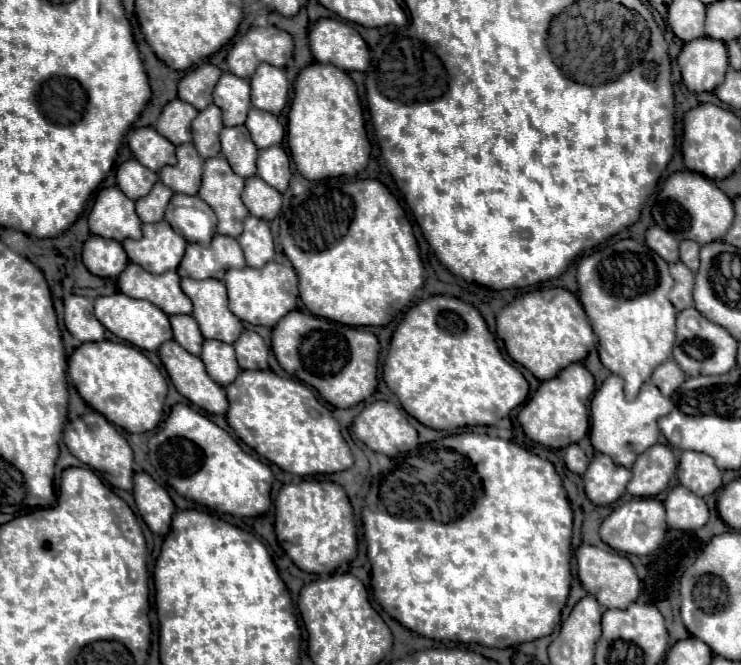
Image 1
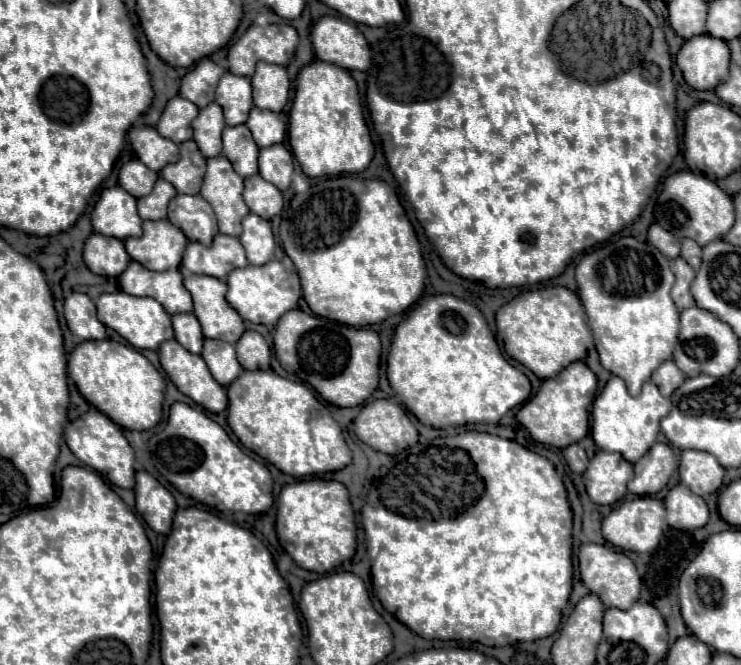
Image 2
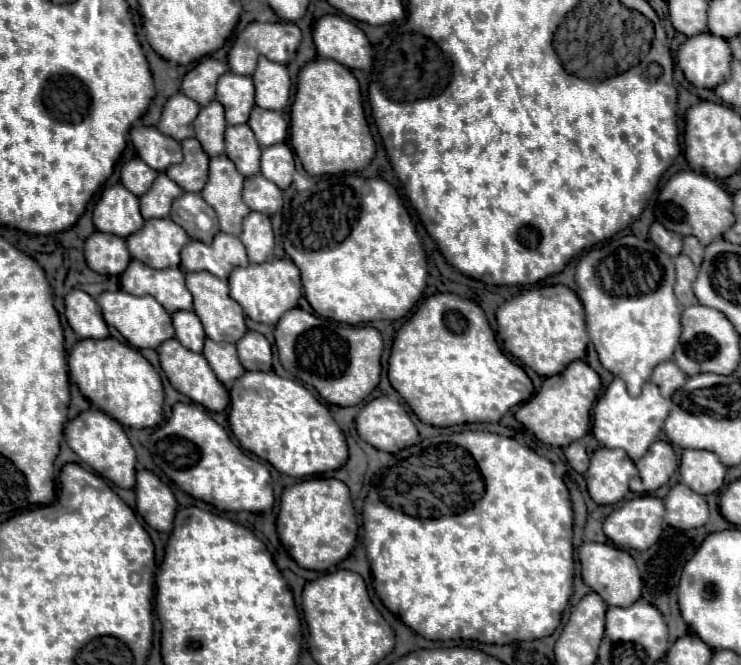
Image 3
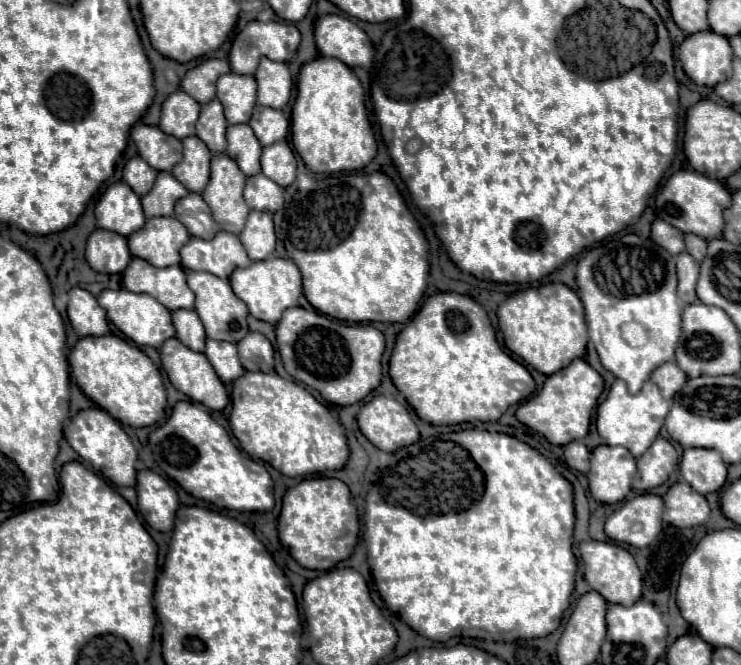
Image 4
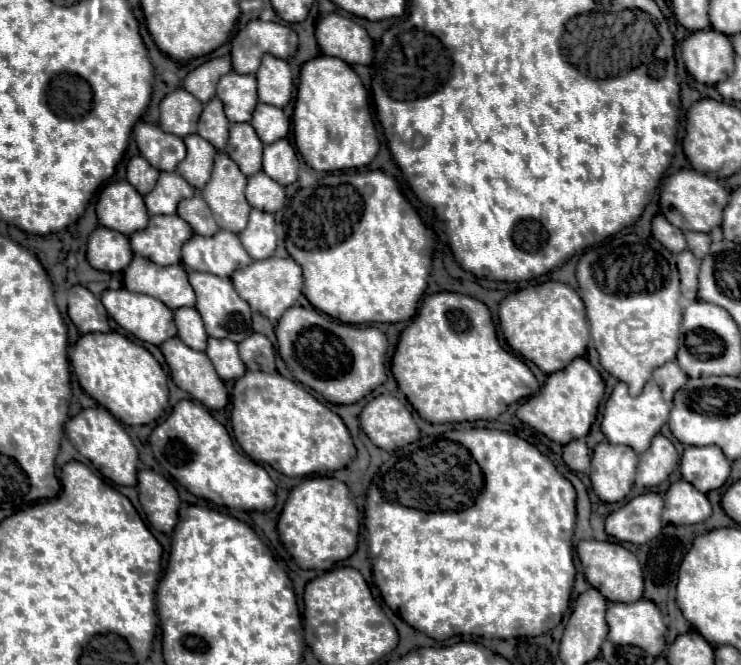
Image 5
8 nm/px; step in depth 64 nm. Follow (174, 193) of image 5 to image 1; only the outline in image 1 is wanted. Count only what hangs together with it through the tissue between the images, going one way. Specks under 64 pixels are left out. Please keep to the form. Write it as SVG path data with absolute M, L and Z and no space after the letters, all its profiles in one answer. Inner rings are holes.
M156 182L150 194L136 200L136 214L142 222L160 222L164 220L166 204L172 198L172 190L166 188L162 182Z

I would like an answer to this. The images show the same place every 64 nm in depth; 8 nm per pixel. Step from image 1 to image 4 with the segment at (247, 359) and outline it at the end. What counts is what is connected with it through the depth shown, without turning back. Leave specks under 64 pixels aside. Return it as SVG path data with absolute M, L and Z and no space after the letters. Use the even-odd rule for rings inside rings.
M248 332L238 344L238 358L246 370L274 372L274 348L260 332Z

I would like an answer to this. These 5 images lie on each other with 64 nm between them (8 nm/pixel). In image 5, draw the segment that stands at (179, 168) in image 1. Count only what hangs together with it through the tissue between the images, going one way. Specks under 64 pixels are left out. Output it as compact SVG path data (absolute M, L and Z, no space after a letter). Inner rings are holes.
M198 134L186 136L184 144L186 144L186 158L178 164L176 172L190 186L194 186L196 190L202 190L204 184L210 180L210 172L212 172L216 150L212 148L212 144L208 144Z

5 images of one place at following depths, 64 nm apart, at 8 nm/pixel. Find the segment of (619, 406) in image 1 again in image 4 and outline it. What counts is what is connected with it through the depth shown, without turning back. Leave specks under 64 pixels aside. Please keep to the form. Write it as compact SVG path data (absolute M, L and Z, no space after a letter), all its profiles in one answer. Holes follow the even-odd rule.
M616 380L608 390L606 400L596 410L596 430L608 446L624 446L632 452L634 458L640 458L656 440L668 412L670 412L670 402L662 398L656 384L646 382L642 390L632 396L626 384L622 380Z

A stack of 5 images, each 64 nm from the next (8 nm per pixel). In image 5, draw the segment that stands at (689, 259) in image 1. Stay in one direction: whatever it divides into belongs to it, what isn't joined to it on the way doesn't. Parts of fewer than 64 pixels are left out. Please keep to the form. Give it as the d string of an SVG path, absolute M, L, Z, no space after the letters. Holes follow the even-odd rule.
M684 232L686 242L688 242L688 250L696 256L696 258L704 258L710 252L710 244L712 244L712 236L710 234L702 234L702 232Z

